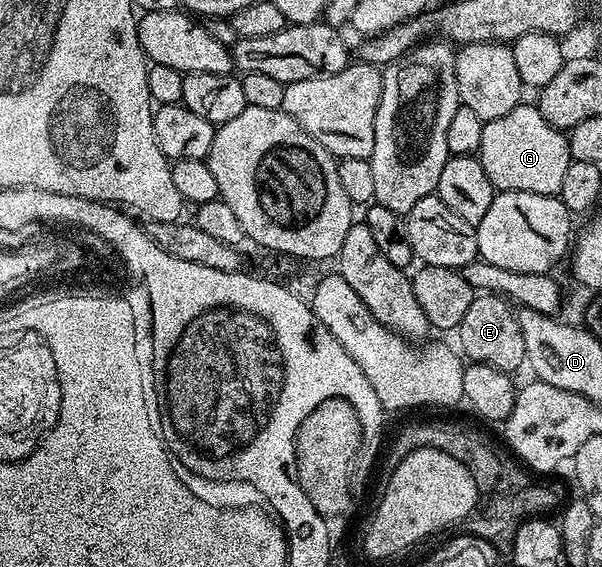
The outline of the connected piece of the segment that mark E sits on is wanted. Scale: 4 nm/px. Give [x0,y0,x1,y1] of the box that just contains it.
[455,292,526,375]

